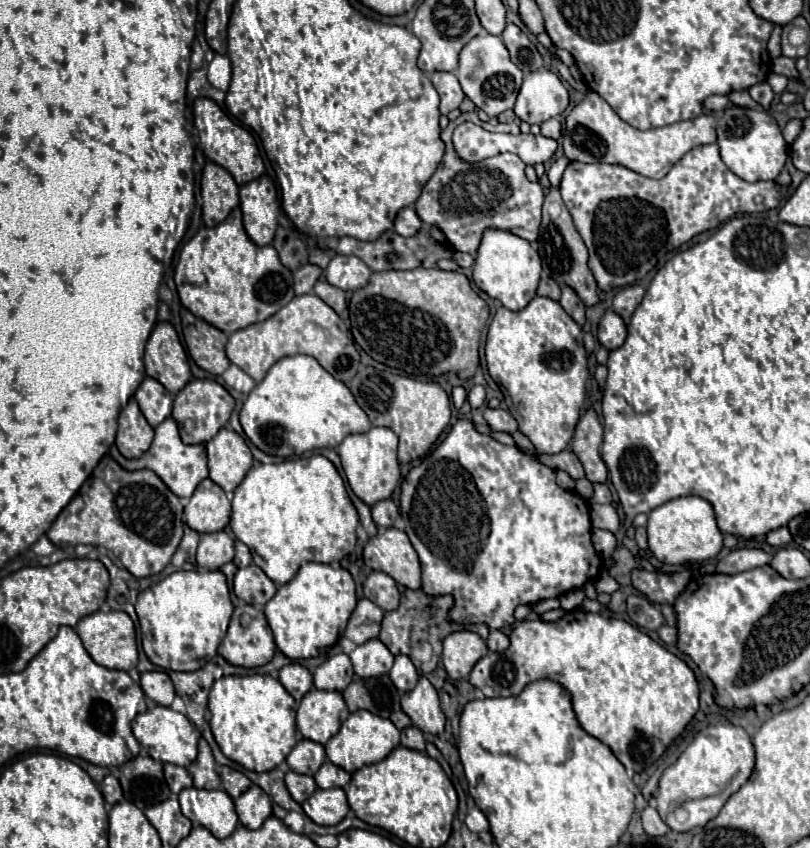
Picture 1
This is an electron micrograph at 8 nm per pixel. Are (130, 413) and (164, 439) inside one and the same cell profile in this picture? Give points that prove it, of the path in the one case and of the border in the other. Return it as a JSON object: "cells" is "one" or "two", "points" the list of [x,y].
{"cells":"two","points":[[115,445],[126,459],[138,459],[151,447],[155,428]]}

